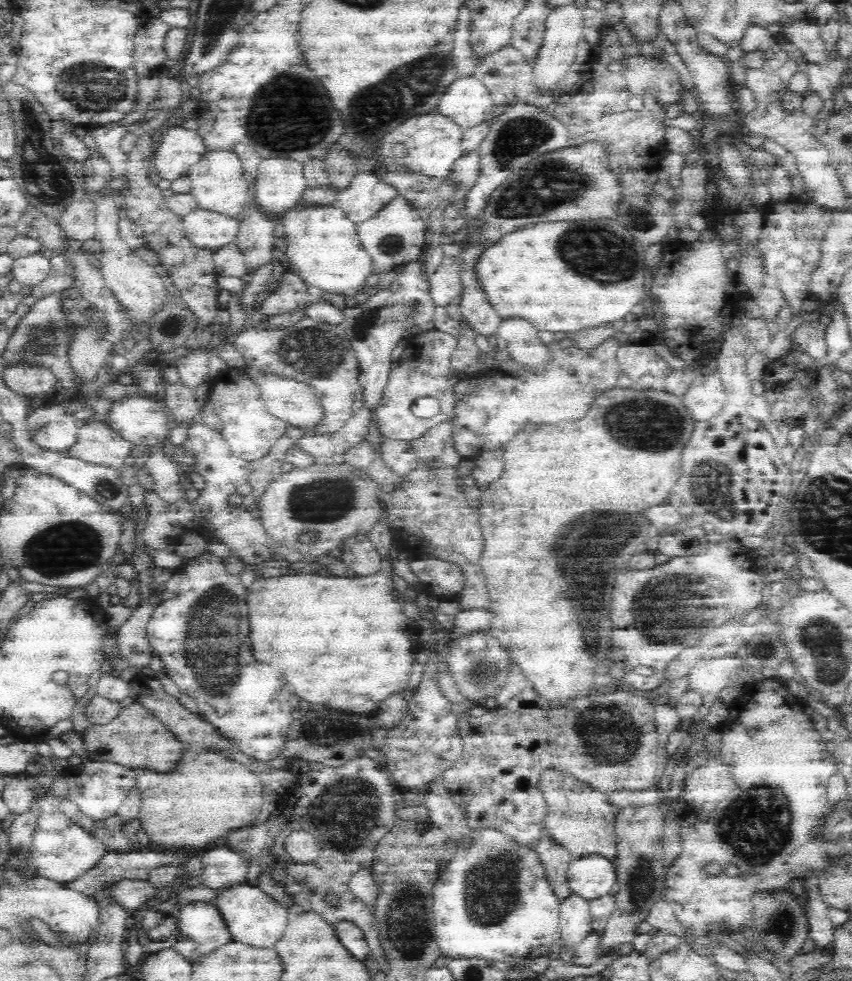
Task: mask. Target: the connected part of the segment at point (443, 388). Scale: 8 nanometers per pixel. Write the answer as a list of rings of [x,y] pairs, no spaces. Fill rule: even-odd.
[[[430,328],[418,332],[417,336],[405,339],[406,346],[402,356],[397,360],[388,374],[386,388],[375,412],[375,422],[381,438],[411,441],[425,435],[437,424],[451,423],[458,412],[458,395],[461,393],[456,386],[457,379],[448,380],[450,373],[456,376],[451,368],[451,356],[457,345],[457,338],[452,334]]]

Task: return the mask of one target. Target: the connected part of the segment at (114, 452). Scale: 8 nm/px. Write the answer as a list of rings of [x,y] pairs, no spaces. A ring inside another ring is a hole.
[[[97,421],[80,425],[77,443],[67,454],[84,461],[120,470],[127,456],[134,454],[135,446],[124,441],[113,429]]]

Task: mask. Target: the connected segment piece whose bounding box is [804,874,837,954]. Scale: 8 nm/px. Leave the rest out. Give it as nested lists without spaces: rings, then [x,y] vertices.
[[[819,874],[806,876],[806,887],[808,887],[808,914],[809,939],[816,945],[816,952],[834,952],[834,927],[828,916],[828,906],[819,896]]]

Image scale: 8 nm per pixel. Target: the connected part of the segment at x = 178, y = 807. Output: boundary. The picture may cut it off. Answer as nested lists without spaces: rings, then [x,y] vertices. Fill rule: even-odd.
[[[186,750],[186,756],[182,756],[182,764],[174,768],[170,774],[158,774],[143,770],[138,772],[135,784],[142,788],[142,810],[140,810],[141,828],[144,828],[150,844],[159,848],[198,848],[197,854],[204,852],[208,844],[214,844],[212,840],[224,839],[231,835],[234,830],[250,827],[250,824],[258,818],[263,804],[263,784],[258,780],[254,772],[250,772],[246,766],[226,760],[218,754],[217,750],[212,752],[194,752]]]

